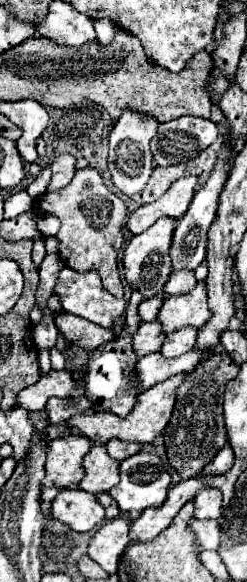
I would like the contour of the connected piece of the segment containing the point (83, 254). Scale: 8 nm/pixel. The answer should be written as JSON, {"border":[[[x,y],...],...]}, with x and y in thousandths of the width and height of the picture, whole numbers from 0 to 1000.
{"border":[[[372,287],[316,290],[291,311],[243,328],[194,328],[146,342],[146,356],[170,366],[202,366],[243,376],[235,442],[267,459],[348,469],[389,466],[413,490],[462,510],[502,510],[502,493],[486,483],[486,428],[494,428],[494,387],[510,383],[510,352],[421,318],[405,297]]]}

